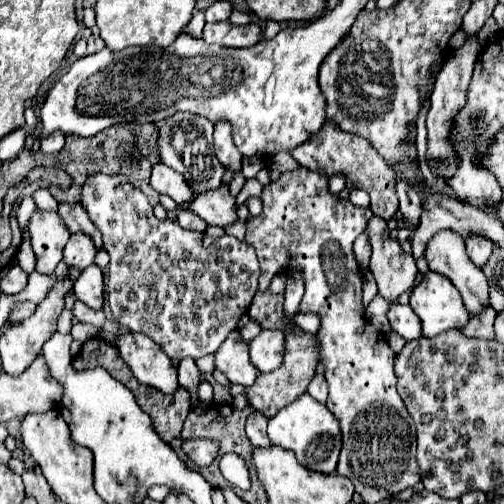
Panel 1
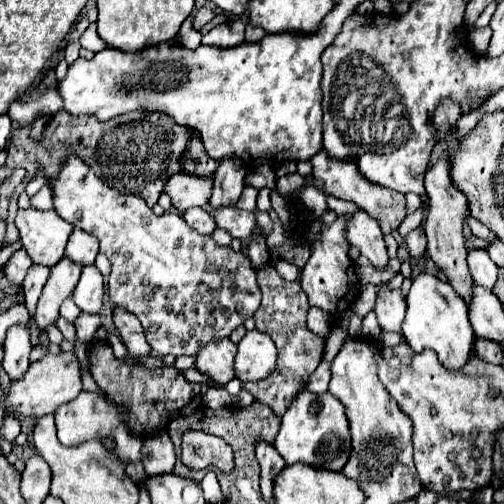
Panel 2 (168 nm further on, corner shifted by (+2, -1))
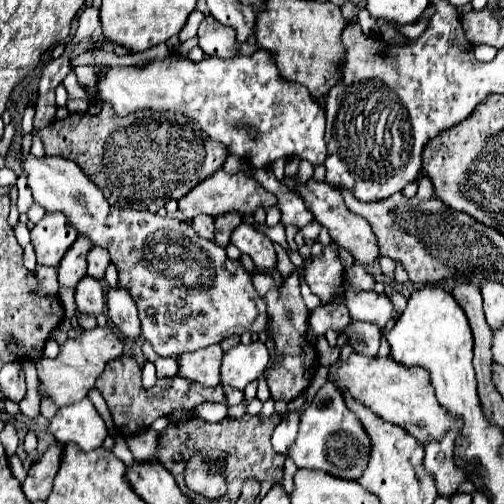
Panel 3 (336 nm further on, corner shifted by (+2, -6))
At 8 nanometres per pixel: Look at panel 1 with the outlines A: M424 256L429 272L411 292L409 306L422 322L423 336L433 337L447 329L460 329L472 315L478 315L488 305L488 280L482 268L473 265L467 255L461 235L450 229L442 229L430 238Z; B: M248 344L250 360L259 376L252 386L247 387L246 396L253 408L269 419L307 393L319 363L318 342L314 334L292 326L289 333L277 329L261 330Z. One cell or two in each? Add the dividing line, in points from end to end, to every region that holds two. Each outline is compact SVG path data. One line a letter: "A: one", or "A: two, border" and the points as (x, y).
A: two, border (429, 269), (441, 273), (450, 281), (459, 293), (464, 308), (470, 314)
B: two, border (285, 332), (282, 364), (271, 371), (259, 373)

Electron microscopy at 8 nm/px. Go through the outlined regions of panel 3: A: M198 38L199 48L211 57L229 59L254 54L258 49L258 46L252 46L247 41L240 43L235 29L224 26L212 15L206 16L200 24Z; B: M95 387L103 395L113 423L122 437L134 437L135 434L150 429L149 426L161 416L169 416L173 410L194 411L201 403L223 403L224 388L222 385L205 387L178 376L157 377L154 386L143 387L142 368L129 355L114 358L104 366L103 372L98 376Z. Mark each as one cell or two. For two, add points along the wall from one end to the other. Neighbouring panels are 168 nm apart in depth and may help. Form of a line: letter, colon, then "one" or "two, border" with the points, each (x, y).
A: one
B: one

